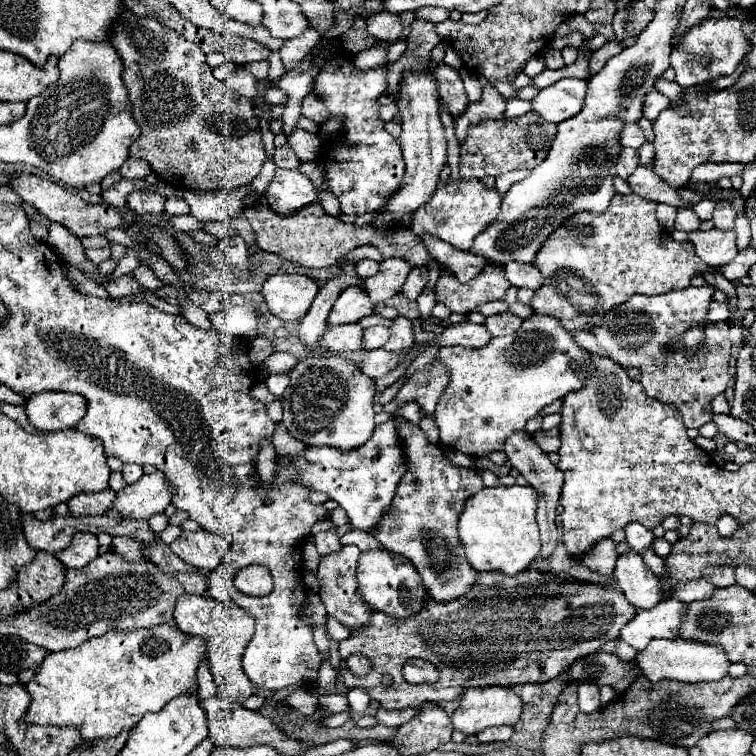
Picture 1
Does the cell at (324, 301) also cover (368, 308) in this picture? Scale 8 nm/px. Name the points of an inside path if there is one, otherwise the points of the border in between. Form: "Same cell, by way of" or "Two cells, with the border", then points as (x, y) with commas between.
Two cells, with the border (327, 324), (328, 315), (340, 293), (348, 287), (359, 285), (360, 283)

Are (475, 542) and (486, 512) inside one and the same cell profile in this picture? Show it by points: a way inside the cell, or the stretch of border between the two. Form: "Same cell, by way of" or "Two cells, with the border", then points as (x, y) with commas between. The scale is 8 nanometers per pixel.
Same cell, by way of (489, 527)

